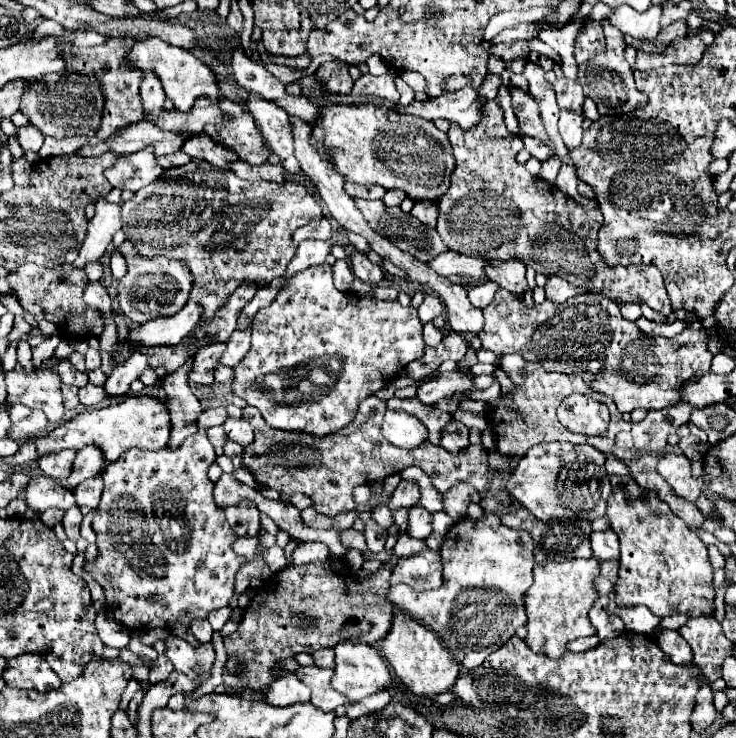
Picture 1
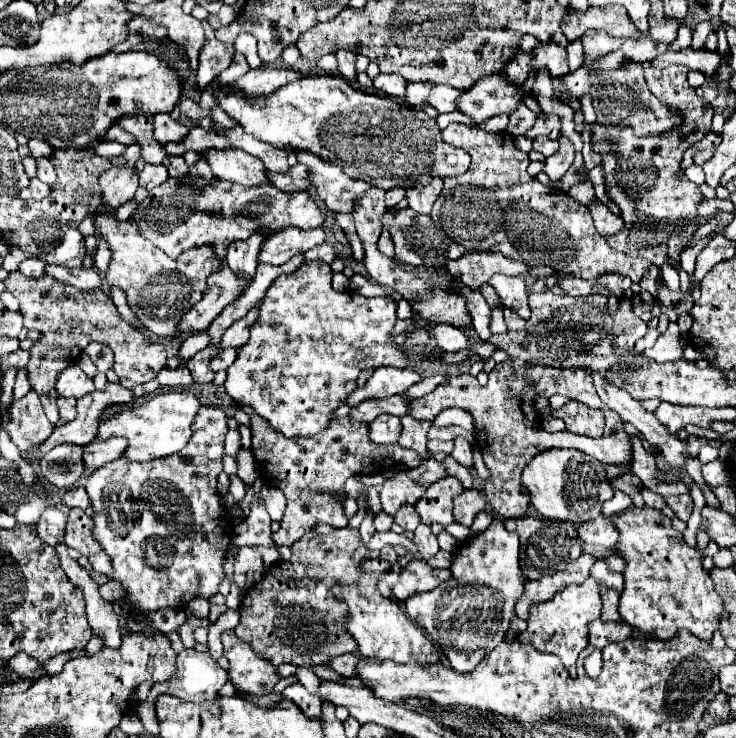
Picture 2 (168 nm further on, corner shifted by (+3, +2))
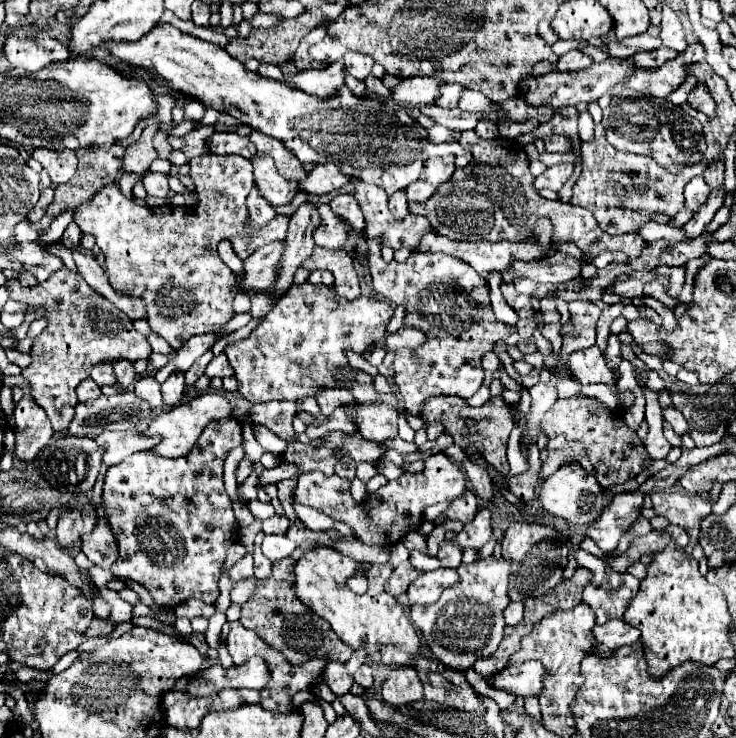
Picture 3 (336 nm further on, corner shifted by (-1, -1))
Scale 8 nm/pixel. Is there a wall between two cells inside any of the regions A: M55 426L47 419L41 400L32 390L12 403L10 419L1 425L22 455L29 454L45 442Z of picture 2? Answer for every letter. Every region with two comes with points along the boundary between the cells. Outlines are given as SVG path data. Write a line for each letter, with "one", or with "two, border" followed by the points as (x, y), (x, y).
A: one

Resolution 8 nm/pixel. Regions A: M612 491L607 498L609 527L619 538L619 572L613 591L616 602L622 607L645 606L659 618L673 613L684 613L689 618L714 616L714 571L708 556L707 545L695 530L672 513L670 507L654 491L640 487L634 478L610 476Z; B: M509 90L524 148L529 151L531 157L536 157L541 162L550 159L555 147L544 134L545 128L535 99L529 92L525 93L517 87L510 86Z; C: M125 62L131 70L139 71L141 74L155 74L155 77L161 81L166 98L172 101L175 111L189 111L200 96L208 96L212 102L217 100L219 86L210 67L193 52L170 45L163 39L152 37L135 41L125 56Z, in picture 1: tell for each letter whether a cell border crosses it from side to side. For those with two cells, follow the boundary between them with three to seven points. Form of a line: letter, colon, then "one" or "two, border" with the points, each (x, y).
A: one
B: two, border (523, 136), (529, 135), (540, 139), (553, 150)
C: one

